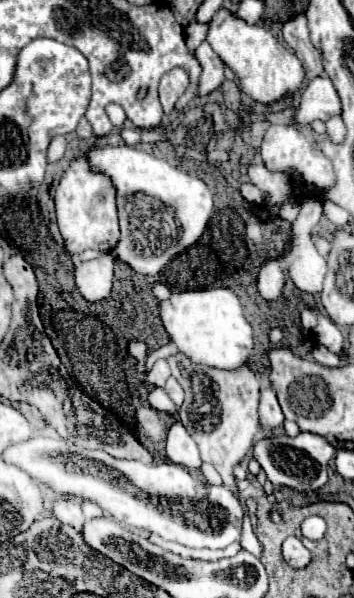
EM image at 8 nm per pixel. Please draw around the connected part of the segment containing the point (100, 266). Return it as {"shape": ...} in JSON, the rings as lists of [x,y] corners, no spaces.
{"shape":[[[110,253],[96,257],[92,261],[76,261],[74,263],[76,287],[80,289],[82,297],[90,303],[102,301],[110,295],[112,289],[112,275],[114,275],[114,257]]]}

